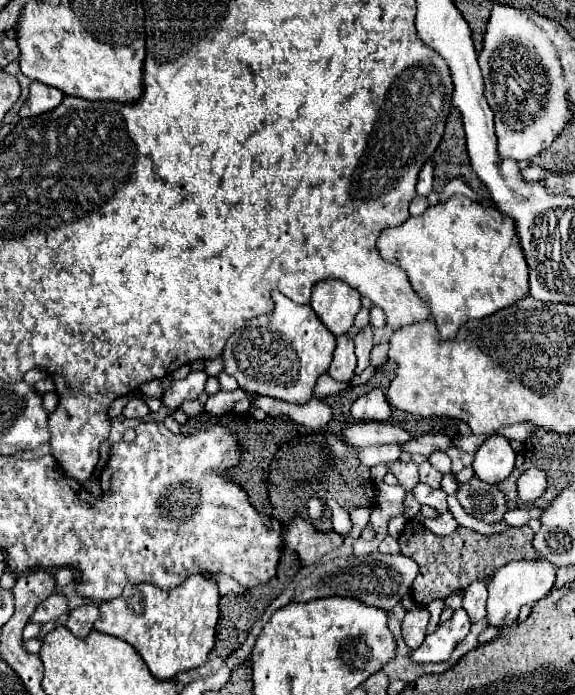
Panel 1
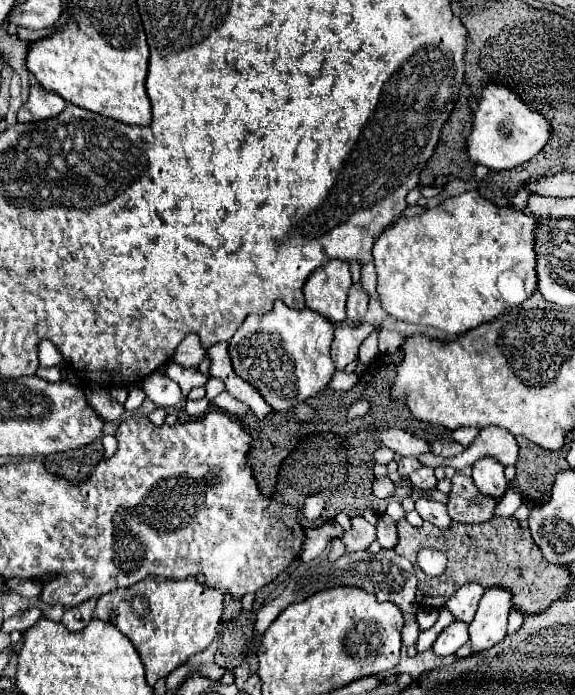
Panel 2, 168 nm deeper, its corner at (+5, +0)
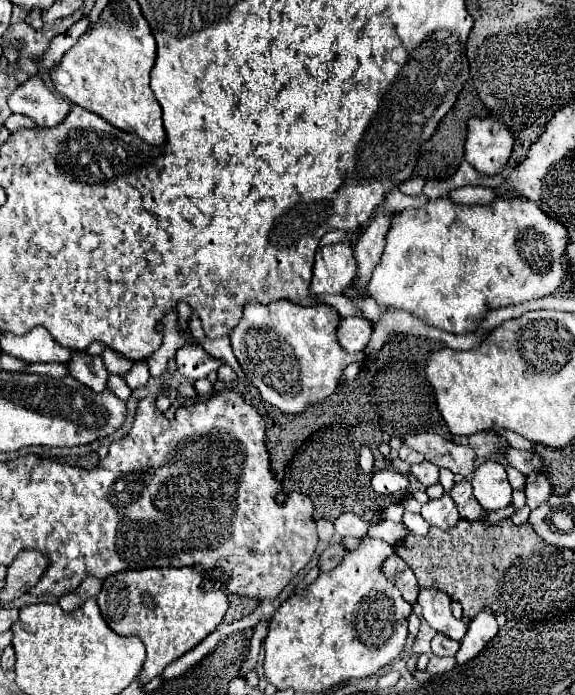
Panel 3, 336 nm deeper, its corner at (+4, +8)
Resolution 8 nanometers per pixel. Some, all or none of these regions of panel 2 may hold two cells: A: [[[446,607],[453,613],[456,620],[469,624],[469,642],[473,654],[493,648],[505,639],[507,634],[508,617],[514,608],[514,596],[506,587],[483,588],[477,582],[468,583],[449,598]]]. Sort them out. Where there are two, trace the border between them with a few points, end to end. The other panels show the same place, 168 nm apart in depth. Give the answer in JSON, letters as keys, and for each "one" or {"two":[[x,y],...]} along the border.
{"A":{"two":[[484,588],[476,606],[469,624]]}}

